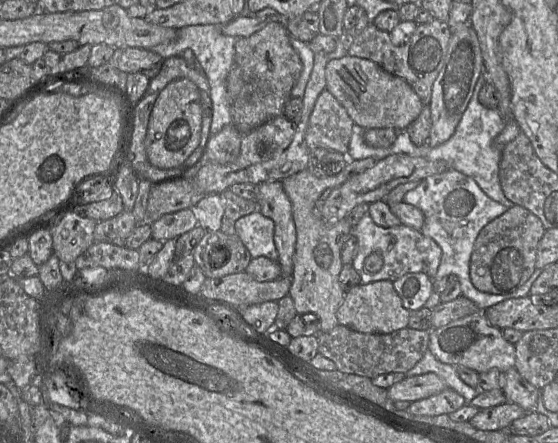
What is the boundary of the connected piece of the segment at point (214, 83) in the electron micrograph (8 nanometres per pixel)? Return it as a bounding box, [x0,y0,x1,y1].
[150,25,238,136]

